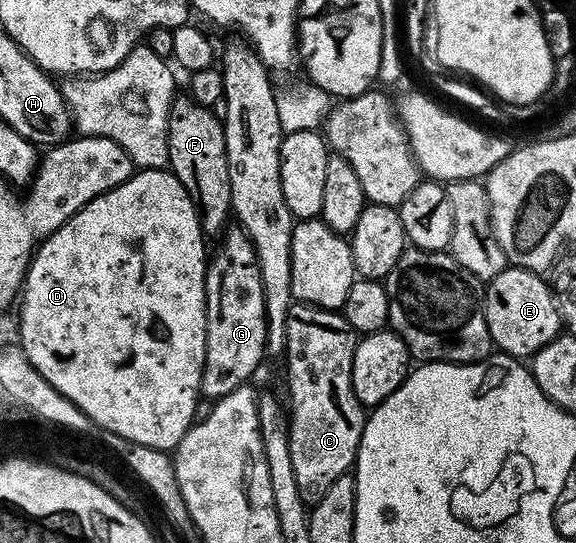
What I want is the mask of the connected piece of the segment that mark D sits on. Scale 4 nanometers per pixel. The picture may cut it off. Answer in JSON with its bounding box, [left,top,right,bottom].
[17,169,208,453]

